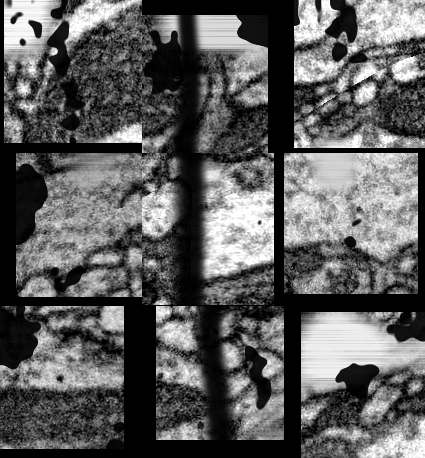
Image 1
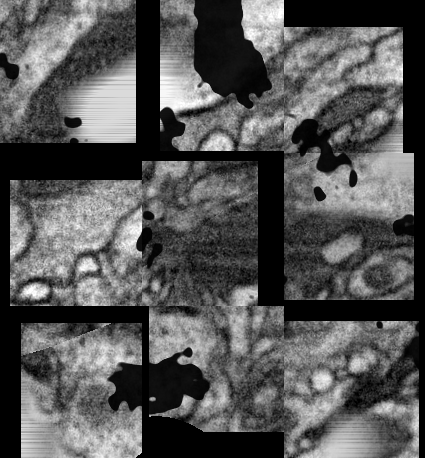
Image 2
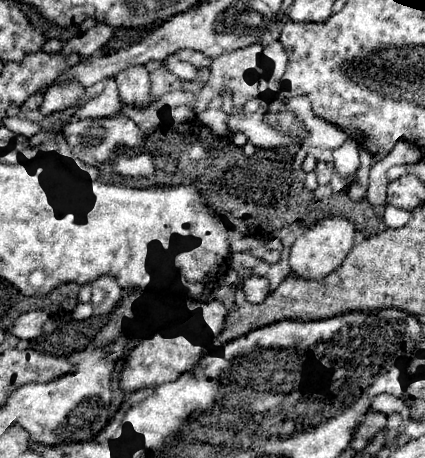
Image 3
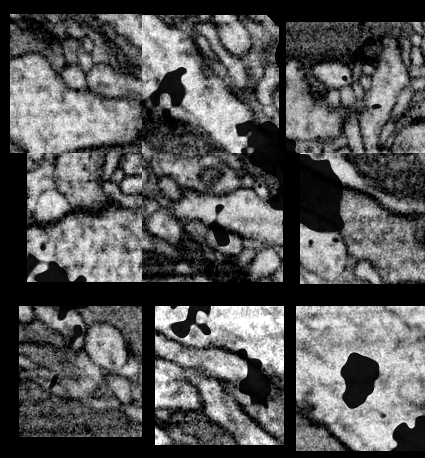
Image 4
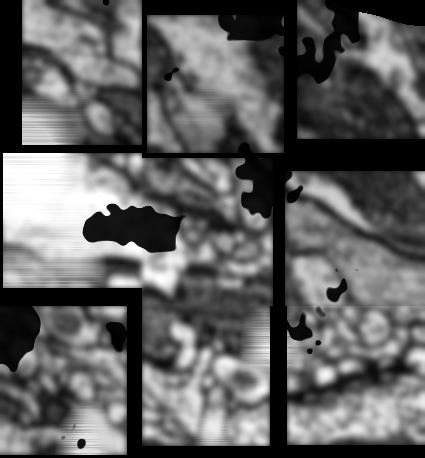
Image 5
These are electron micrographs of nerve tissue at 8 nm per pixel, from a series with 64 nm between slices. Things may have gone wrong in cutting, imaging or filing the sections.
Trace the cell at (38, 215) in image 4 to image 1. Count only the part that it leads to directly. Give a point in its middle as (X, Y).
(119, 313)

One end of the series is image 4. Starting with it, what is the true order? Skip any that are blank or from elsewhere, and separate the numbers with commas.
4, 2, 5, 3, 1

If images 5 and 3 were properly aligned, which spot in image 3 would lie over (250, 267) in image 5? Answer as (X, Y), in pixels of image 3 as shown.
(248, 250)

